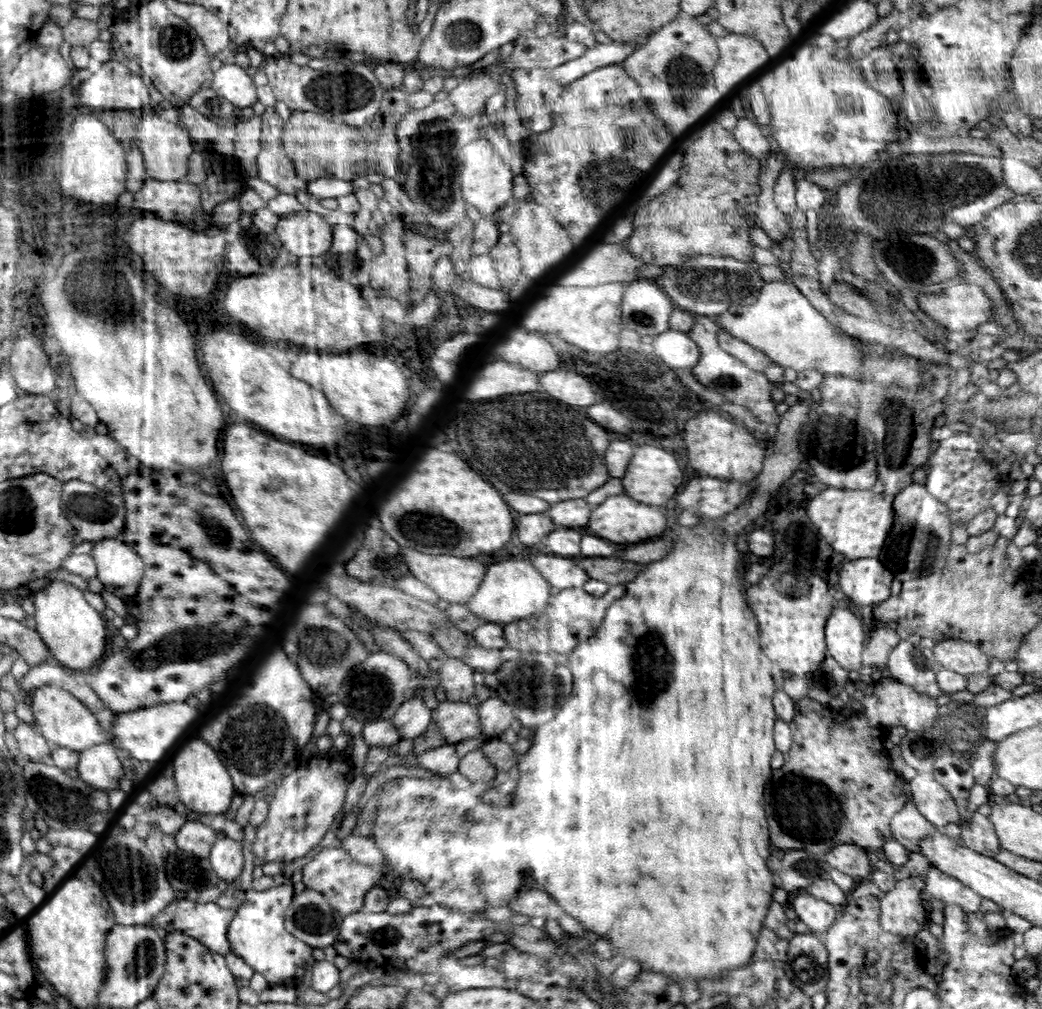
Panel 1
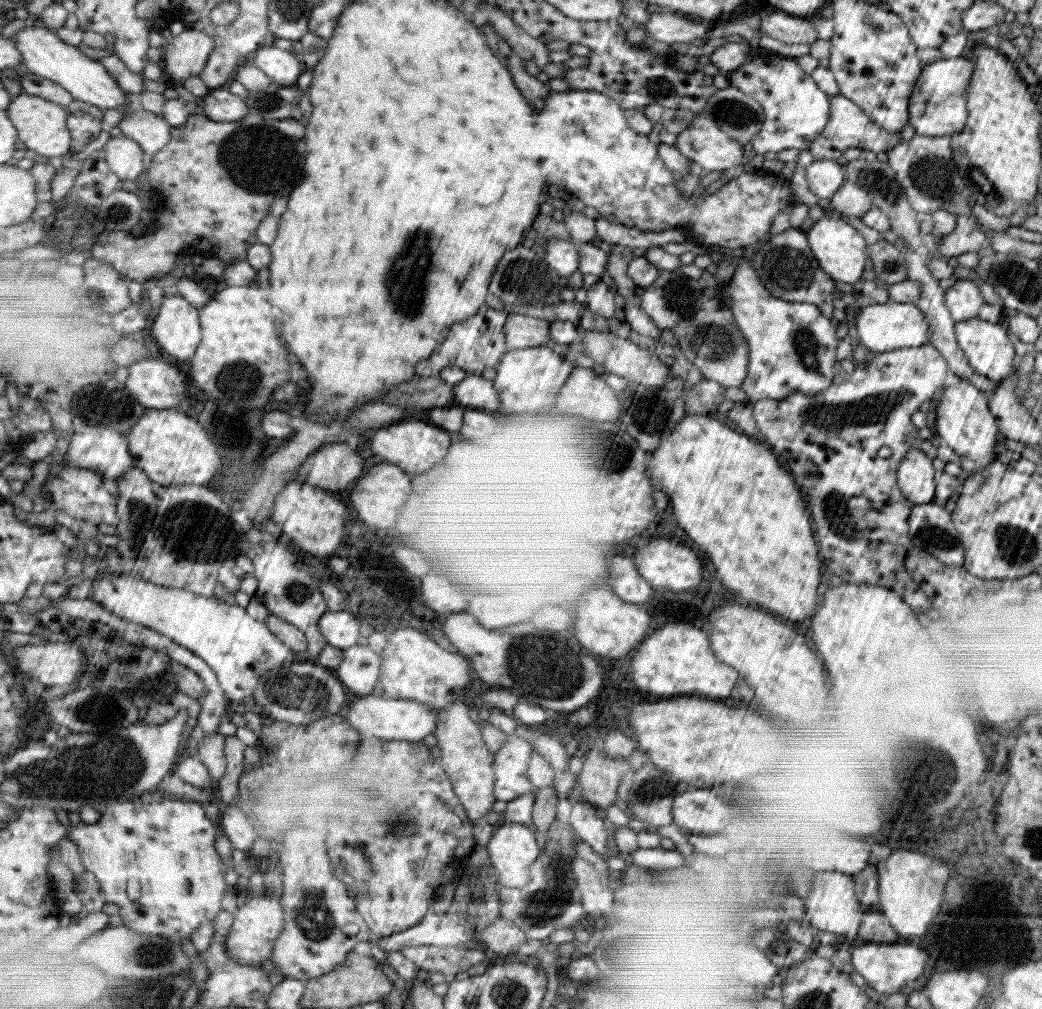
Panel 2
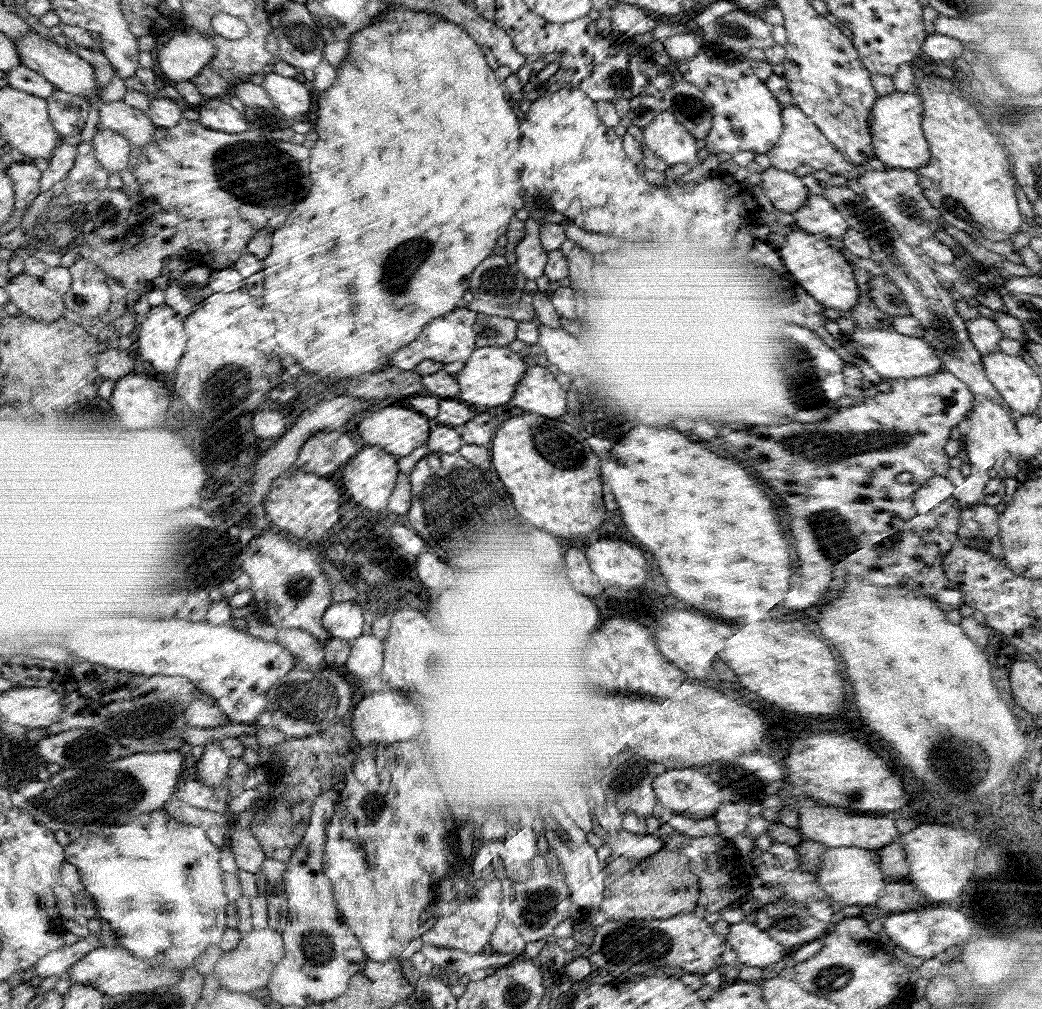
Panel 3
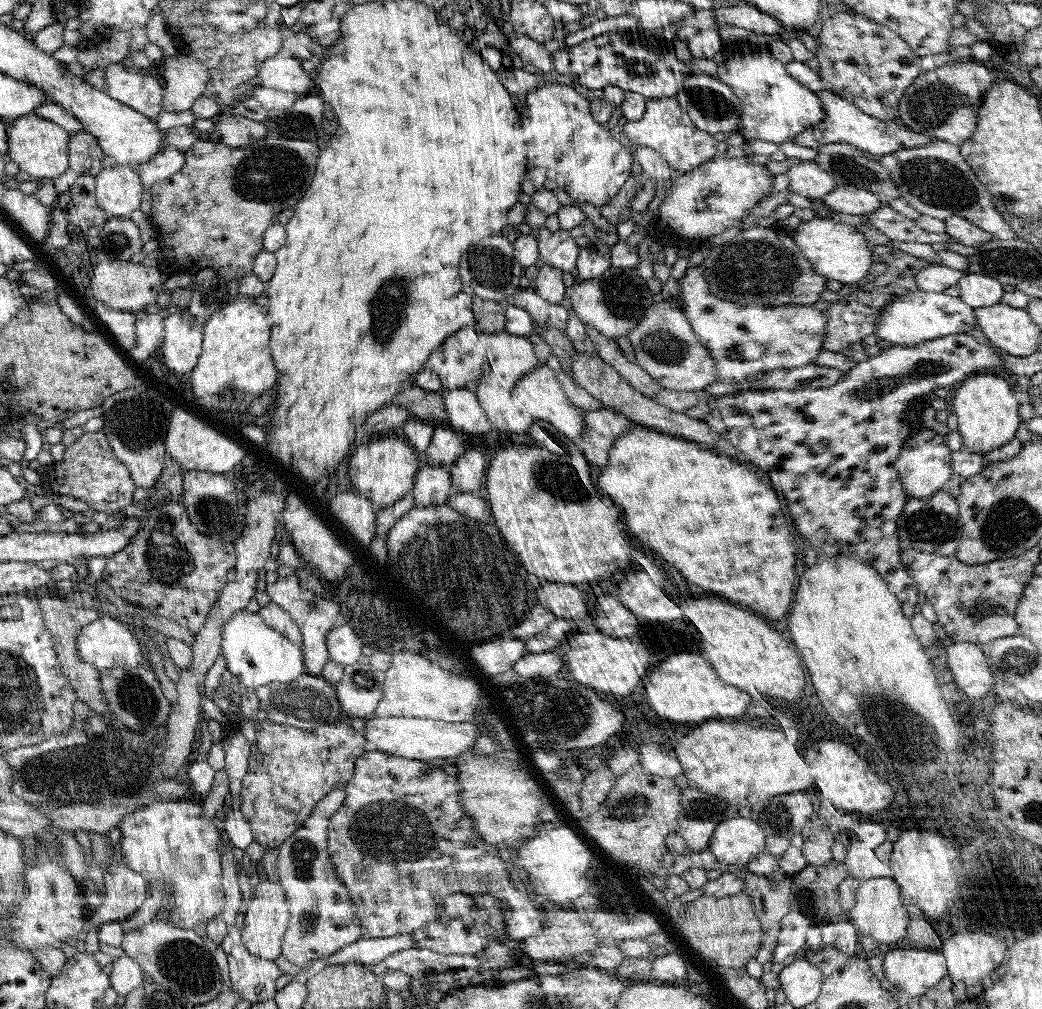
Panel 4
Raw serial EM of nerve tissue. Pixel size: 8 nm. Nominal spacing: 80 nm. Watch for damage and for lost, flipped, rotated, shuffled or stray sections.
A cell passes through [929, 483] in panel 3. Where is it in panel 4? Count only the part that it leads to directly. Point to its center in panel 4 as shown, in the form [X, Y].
[923, 461]

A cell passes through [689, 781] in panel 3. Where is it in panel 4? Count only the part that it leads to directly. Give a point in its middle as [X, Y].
[735, 842]

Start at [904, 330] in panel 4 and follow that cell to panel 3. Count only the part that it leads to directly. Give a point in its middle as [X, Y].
[896, 356]

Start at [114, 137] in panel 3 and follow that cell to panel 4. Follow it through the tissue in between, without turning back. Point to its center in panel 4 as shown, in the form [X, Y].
[119, 191]

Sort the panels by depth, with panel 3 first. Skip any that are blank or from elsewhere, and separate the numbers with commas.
3, 2, 1, 4

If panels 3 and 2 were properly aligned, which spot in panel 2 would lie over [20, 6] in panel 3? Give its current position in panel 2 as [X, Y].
[34, 14]

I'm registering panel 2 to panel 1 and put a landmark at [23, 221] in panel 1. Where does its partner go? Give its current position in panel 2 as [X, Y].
[991, 840]

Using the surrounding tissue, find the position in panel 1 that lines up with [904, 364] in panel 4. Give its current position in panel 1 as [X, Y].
[163, 671]

